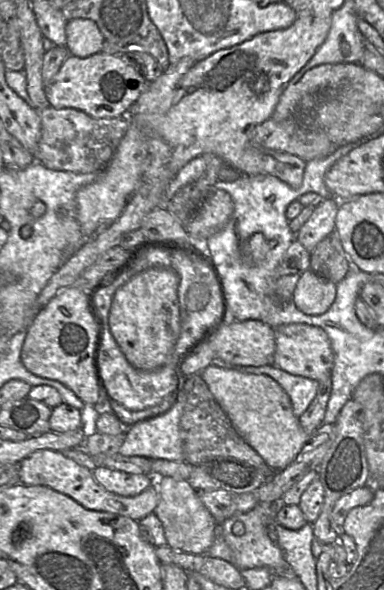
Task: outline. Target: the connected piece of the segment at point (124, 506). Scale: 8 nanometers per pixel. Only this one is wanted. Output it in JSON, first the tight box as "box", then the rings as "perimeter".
{"box":[19,449,160,521],"perimeter":[[[50,449],[35,451],[20,461],[19,482],[24,485],[50,487],[71,497],[86,509],[110,512],[136,521],[154,512],[160,500],[158,486],[155,483],[135,496],[121,496],[109,492],[97,483],[92,471],[64,456],[62,452]]]}

